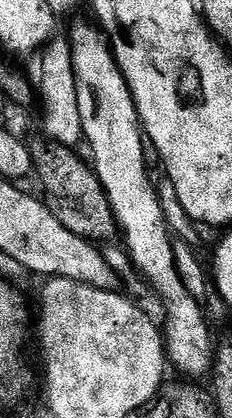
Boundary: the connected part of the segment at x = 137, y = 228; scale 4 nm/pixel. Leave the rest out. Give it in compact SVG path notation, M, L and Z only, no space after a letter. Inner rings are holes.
M91 21L88 22L80 22L73 28L70 43L83 141L92 149L90 165L108 198L122 238L124 234L124 246L137 272L152 285L153 292L164 305L164 314L168 319L162 322L162 333L171 369L173 366L180 373L177 375L185 379L200 380L196 378L203 374L205 377L212 368L212 334L208 331L203 308L196 303L199 302L197 295L191 294L180 279L172 251L174 242L168 239L168 222L160 207L161 195L150 178L148 182L148 170L144 167L146 138L140 125L140 113L136 111L124 73L112 56L112 47L108 45L105 35Z

